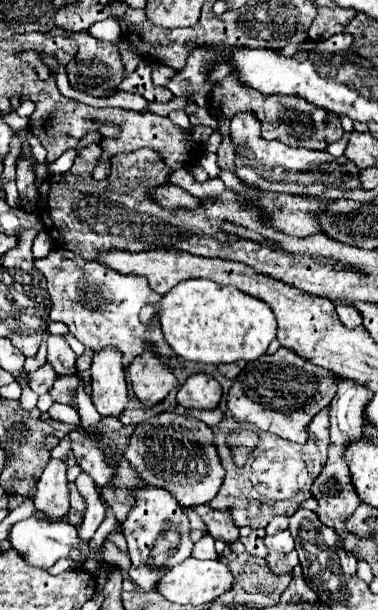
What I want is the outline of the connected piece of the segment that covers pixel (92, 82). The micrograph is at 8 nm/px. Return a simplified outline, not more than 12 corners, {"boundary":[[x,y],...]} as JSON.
{"boundary":[[89,31],[65,33],[79,45],[67,65],[73,89],[111,97],[125,79],[113,43]]}

